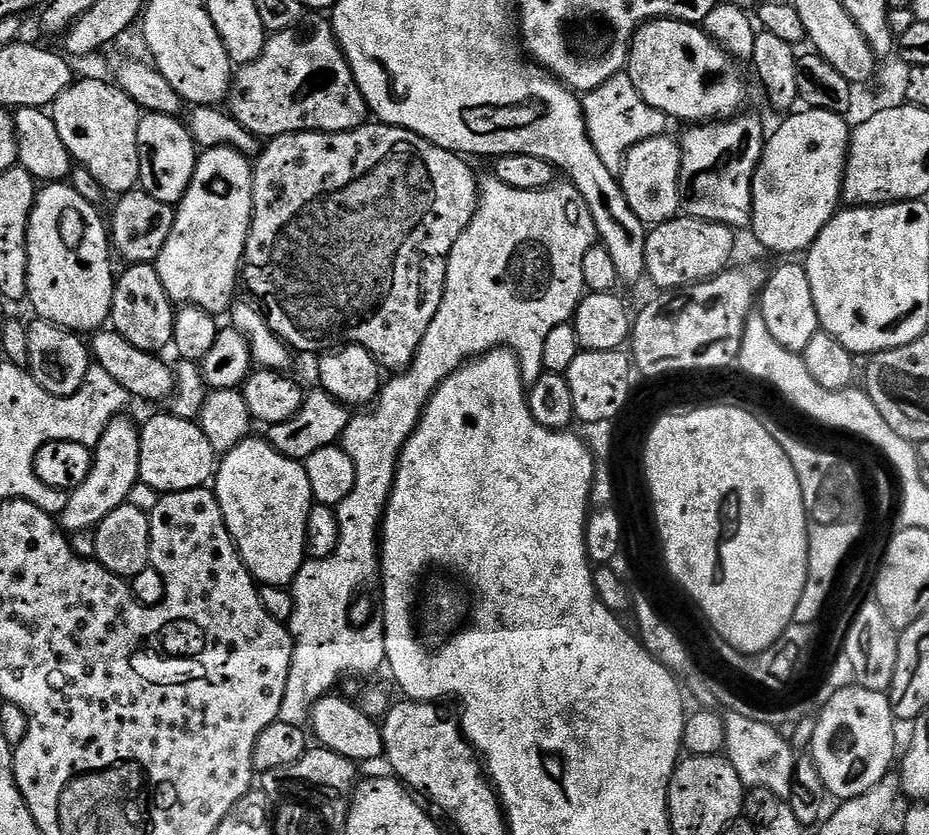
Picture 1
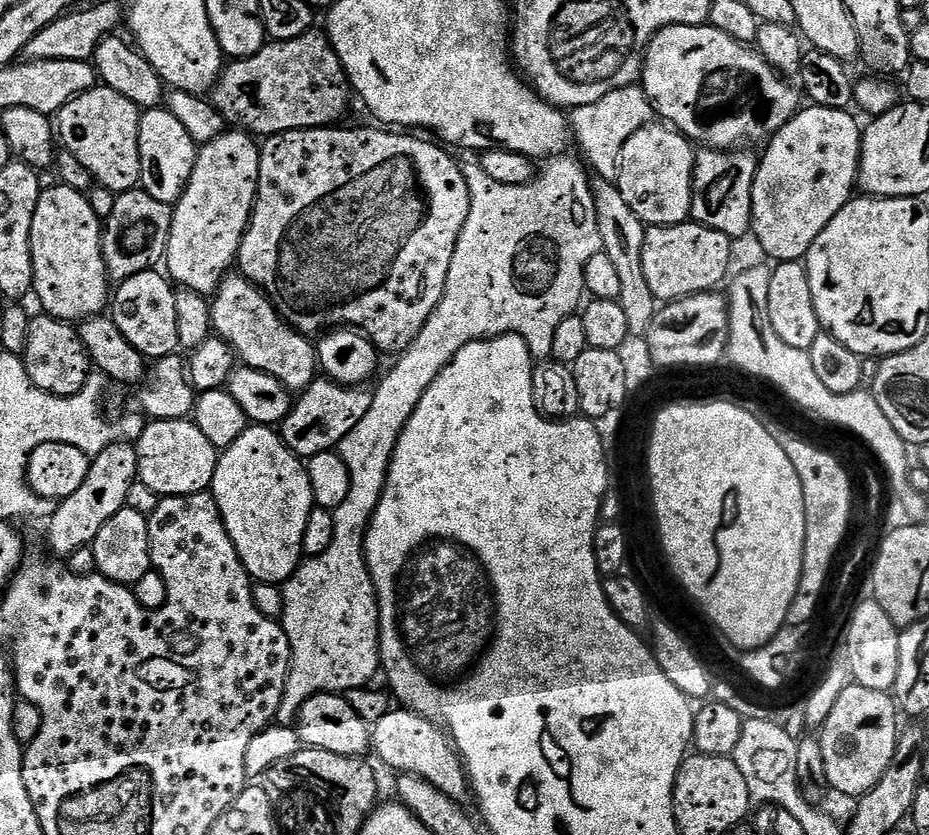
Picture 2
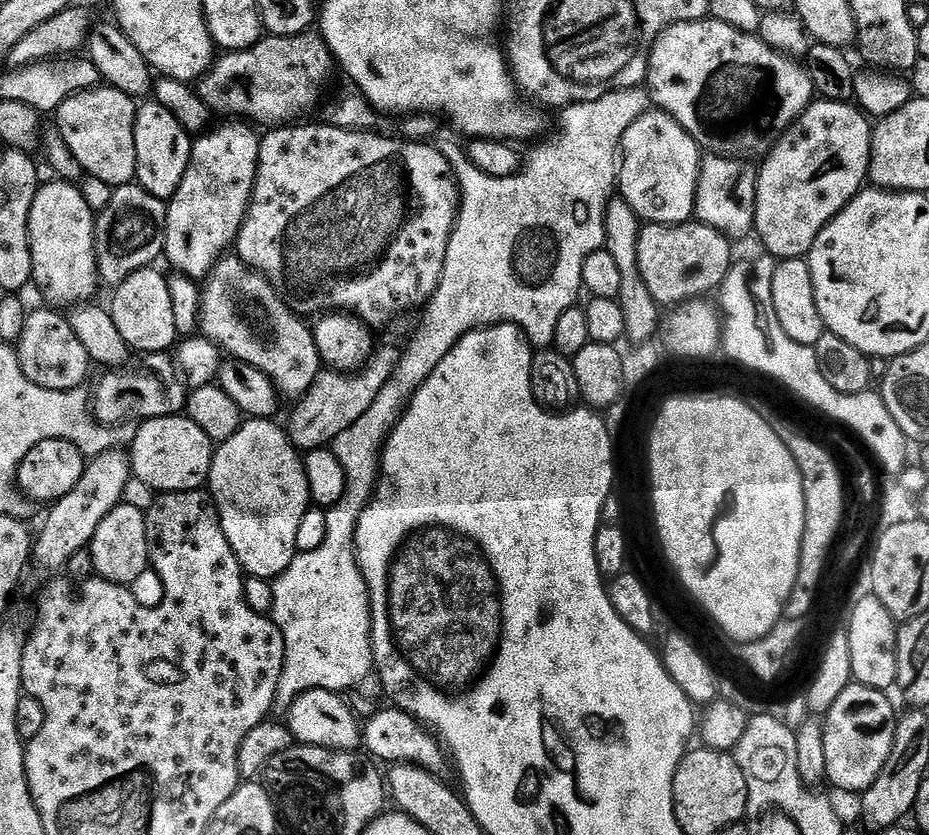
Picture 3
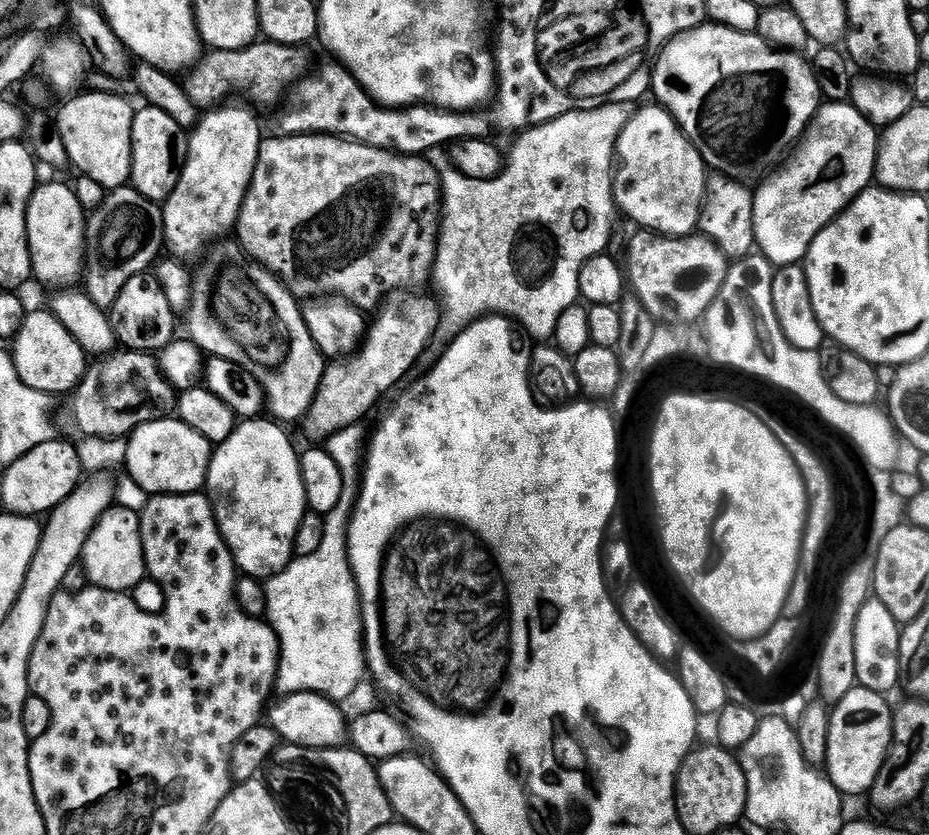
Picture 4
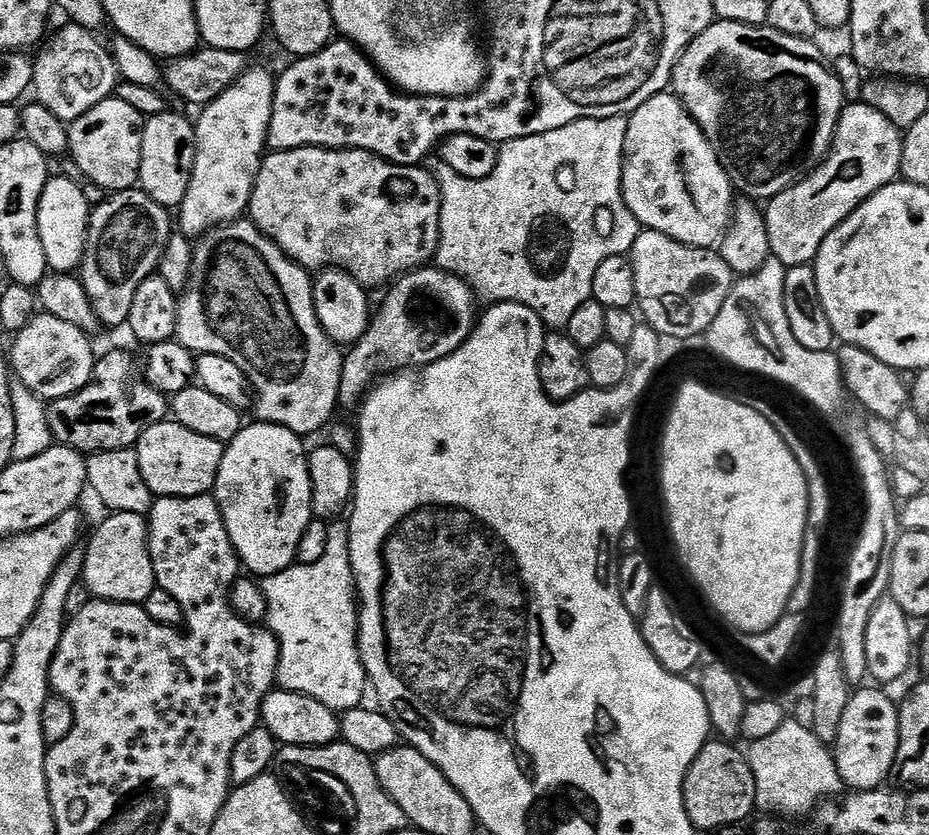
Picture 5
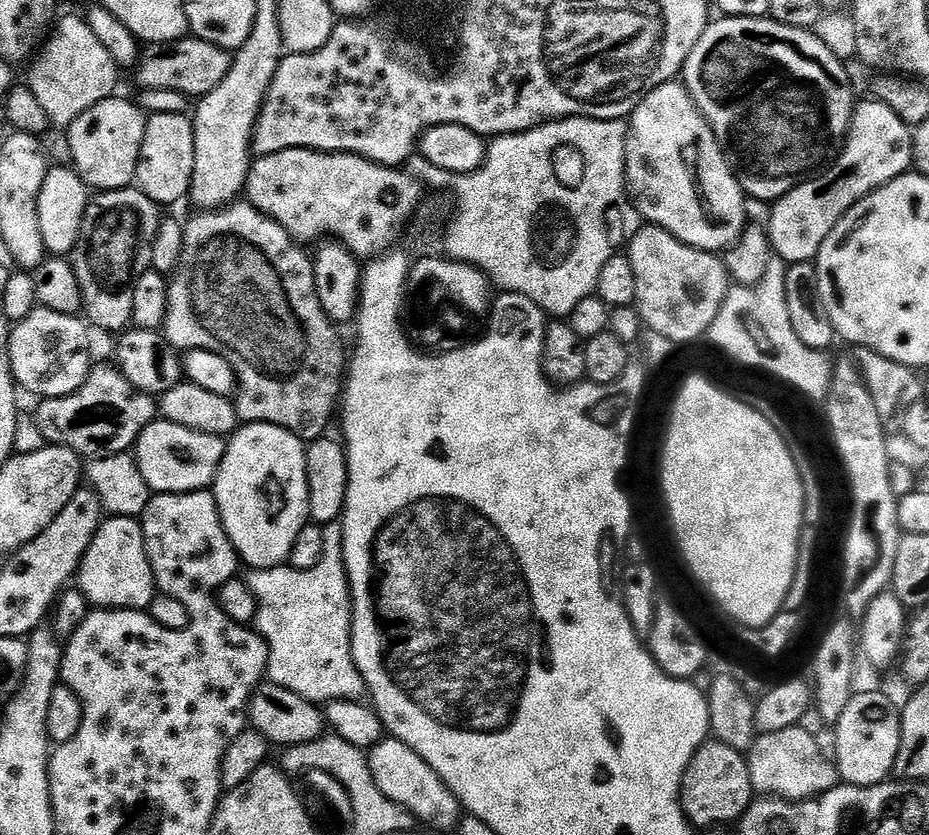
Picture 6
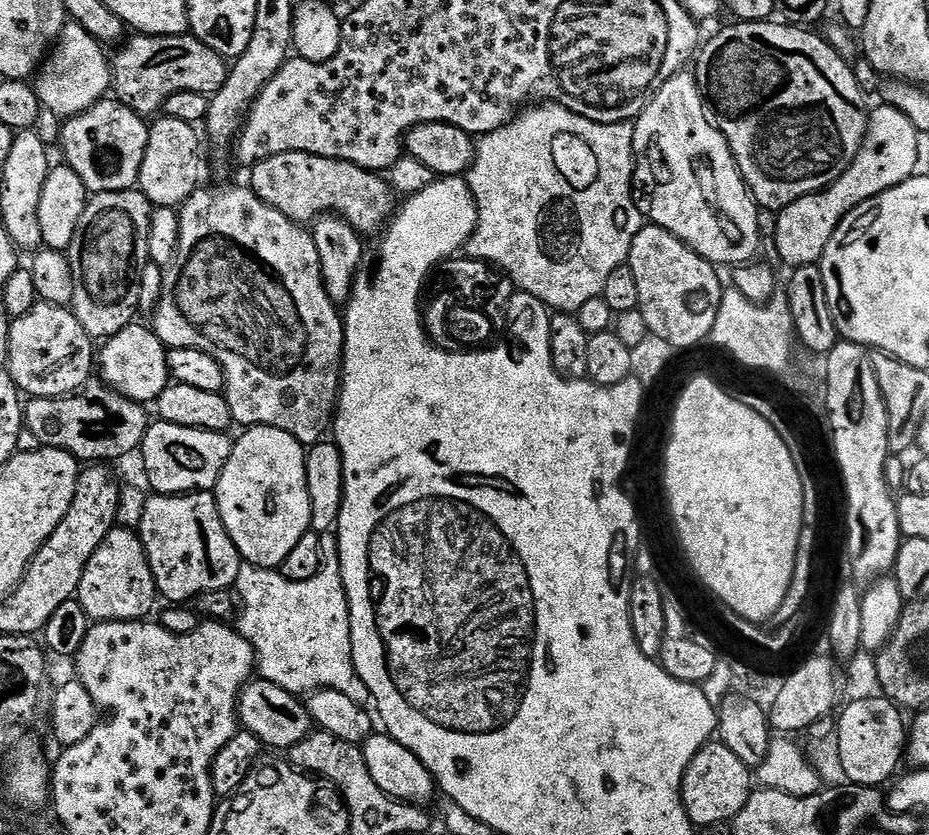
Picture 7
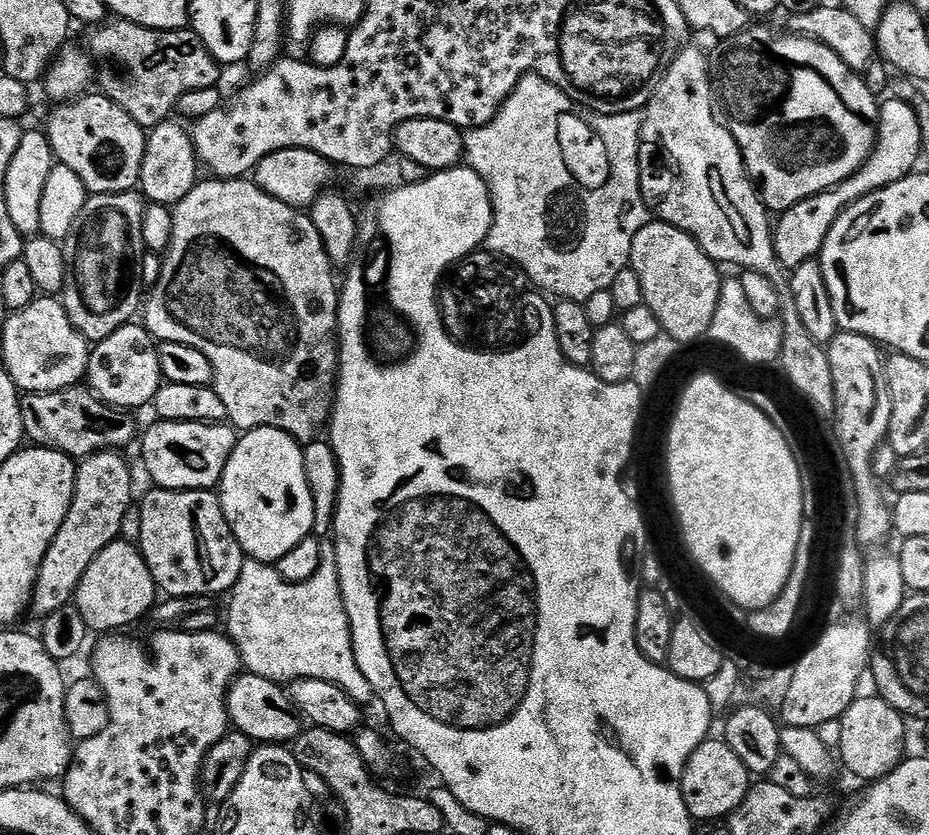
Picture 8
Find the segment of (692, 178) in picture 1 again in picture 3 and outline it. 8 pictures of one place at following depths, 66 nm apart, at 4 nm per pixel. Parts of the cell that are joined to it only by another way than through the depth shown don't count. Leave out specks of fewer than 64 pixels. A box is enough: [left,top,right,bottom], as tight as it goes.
[695,158,756,242]

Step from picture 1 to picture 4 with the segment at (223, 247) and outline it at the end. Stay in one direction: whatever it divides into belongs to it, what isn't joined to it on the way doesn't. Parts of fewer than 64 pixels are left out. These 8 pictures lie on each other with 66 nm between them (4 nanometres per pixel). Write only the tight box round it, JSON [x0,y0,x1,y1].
[162,106,262,258]

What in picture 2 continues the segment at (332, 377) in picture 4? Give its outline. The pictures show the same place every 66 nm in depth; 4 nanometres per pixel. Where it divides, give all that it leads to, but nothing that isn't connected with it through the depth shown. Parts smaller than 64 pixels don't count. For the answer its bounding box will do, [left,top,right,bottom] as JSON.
[278,378,372,458]

